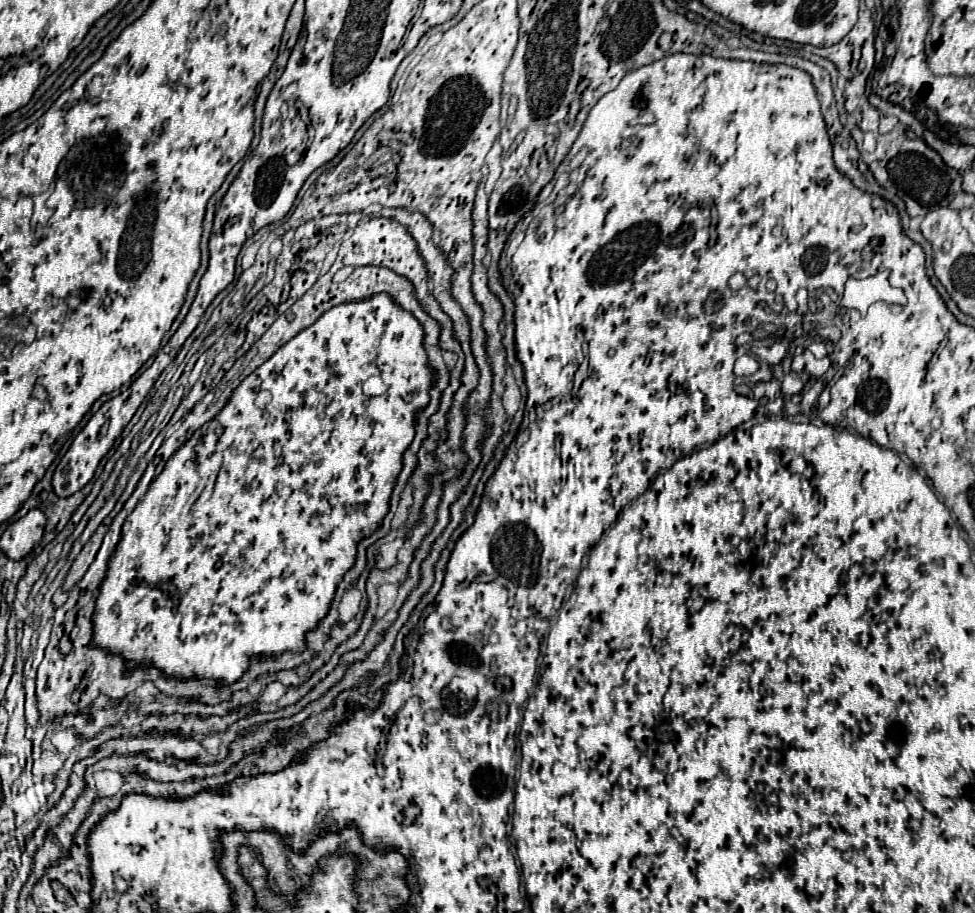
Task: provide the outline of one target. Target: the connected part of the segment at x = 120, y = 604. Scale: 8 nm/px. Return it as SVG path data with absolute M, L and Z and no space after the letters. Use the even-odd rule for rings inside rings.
M376 293L370 299L336 305L308 329L300 331L294 339L284 343L270 359L266 359L232 391L224 409L212 421L204 423L168 459L162 473L152 481L148 493L128 515L126 523L122 525L120 543L110 557L106 579L100 583L100 595L92 615L92 647L122 657L126 671L134 671L138 667L156 667L164 677L212 679L218 687L230 687L240 681L256 657L278 657L286 651L294 651L294 647L304 651L304 643L298 645L298 641L304 641L306 633L314 629L320 617L328 613L328 607L336 595L338 579L342 579L342 575L348 573L356 561L356 545L382 525L382 519L390 509L392 489L398 473L402 471L402 455L416 435L416 415L430 403L430 389L434 381L436 371L428 365L428 353L424 349L424 327L410 311L398 307L398 303L394 303L394 299L390 299L386 293ZM372 375L380 375L390 387L380 397L366 397L362 393L362 383ZM262 389L272 393L272 401L264 407L258 407L254 399ZM304 623L306 631L302 631L302 637L296 637L294 629L298 633Z

